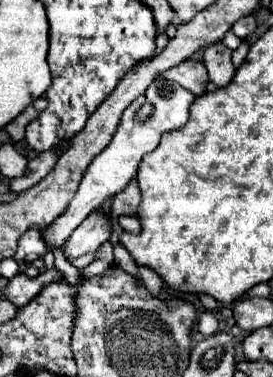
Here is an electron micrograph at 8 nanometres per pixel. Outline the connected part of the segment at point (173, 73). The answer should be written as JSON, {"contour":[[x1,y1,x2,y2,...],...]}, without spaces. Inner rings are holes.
{"contour":[[186,59,184,63,164,71,162,77,182,85,184,89,188,89,194,95,202,95,206,91,206,83,210,81,204,63,196,61,196,59]]}

